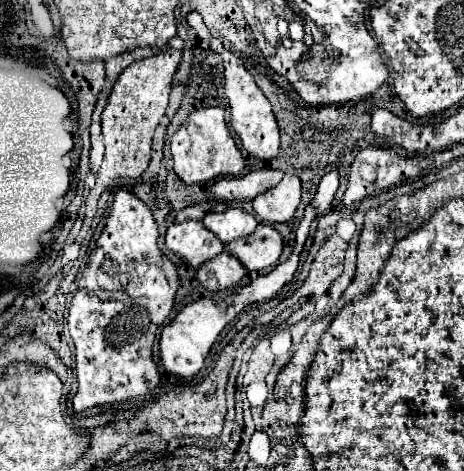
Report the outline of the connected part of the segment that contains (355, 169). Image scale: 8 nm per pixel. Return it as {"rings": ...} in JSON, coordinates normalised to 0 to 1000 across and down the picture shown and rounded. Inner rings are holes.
{"rings":[[[823,312],[780,316],[754,359],[750,397],[737,414],[741,437],[772,431],[806,406],[836,401],[871,380],[901,376],[901,363],[892,363],[892,355],[871,333],[862,333],[849,316]]]}

